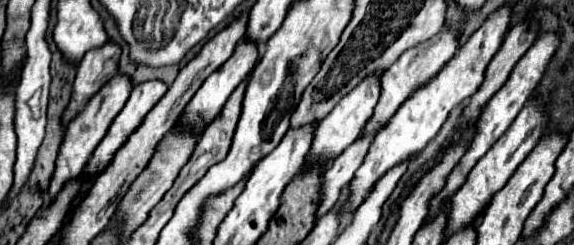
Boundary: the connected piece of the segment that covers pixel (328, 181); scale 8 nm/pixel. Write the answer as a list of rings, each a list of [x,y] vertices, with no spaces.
[[[358,137],[356,143],[352,143],[324,173],[322,177],[322,195],[320,195],[320,203],[316,209],[316,219],[322,217],[324,213],[328,213],[340,199],[342,187],[352,179],[356,167],[360,167],[360,163],[364,161],[364,155],[368,153],[372,139],[370,137]]]

